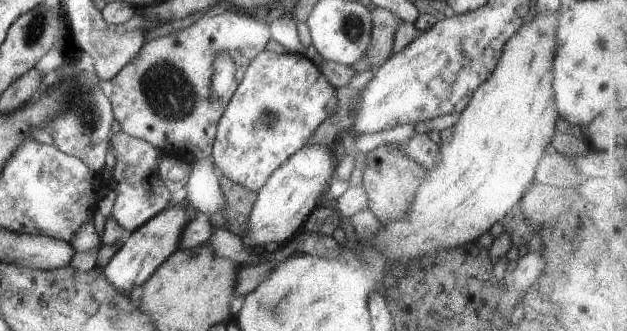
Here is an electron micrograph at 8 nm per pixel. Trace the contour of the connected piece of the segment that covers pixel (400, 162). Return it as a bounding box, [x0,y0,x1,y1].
[361,143,427,226]

